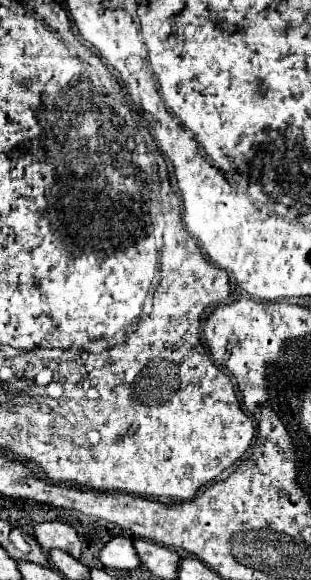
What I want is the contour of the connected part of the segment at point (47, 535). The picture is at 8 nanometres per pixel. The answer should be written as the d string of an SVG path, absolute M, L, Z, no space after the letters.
M47 521L47 523L39 523L33 527L35 531L35 539L37 543L49 551L49 549L61 549L69 555L73 555L75 559L81 555L81 541L77 531L61 521Z

